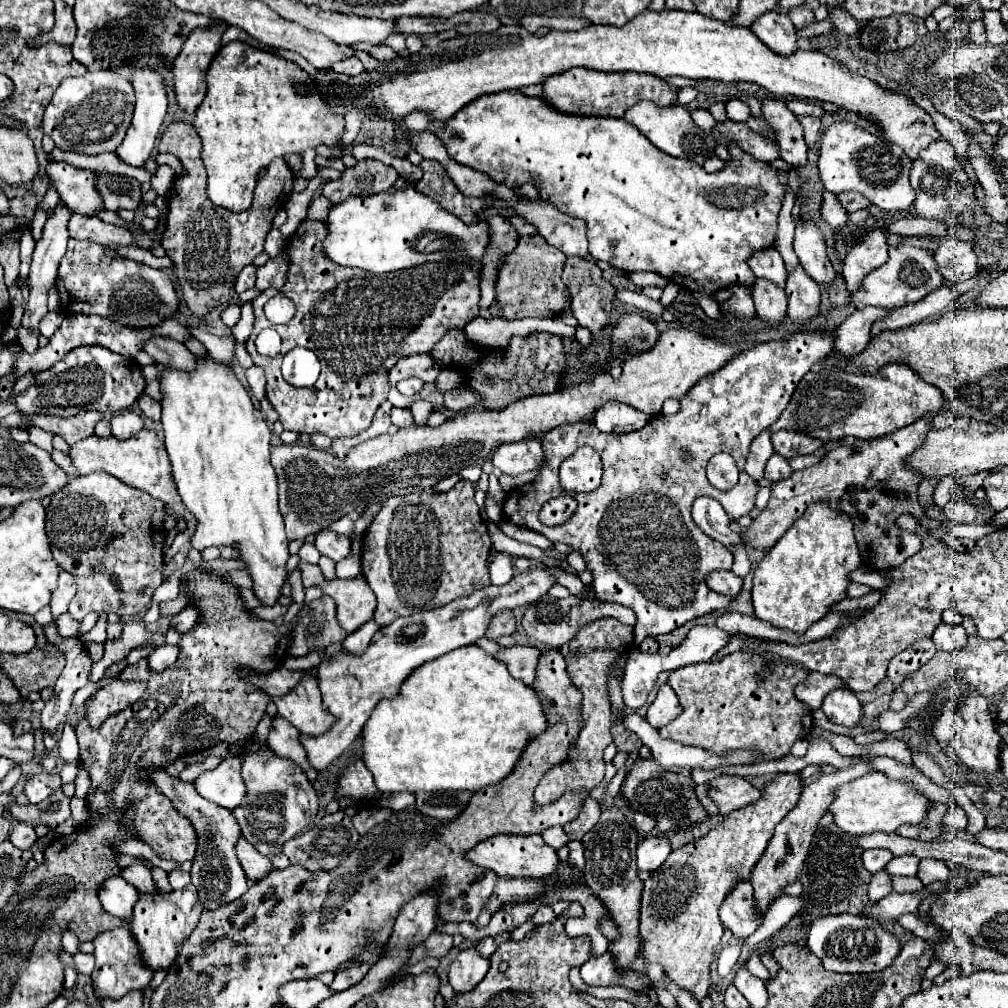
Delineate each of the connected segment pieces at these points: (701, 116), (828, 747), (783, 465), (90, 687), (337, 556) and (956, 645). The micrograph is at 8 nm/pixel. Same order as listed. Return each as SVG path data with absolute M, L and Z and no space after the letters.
M698 109L691 113L694 123L700 127L706 134L711 134L717 121L708 111L708 109Z
M810 738L808 740L808 754L802 758L804 768L810 764L832 764L836 768L844 768L852 758L840 756L826 738Z
M776 452L770 456L770 460L766 462L766 470L764 470L764 478L768 480L782 480L782 478L788 478L792 474L788 462L778 456Z
M89 682L87 686L80 688L74 695L72 708L75 710L82 708L88 697L90 698L96 692L95 686L94 683Z
M328 528L316 534L314 546L318 548L320 554L332 558L334 562L344 560L344 558L352 552L352 548L350 548L350 538L348 538L348 536L338 536L338 534L330 532Z
M946 622L936 626L932 638L936 642L936 648L944 650L944 652L954 652L954 650L960 650L968 644L966 630L962 626L950 626Z

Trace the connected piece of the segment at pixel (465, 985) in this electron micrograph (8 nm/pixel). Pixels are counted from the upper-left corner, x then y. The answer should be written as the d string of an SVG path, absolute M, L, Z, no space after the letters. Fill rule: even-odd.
M464 950L458 954L458 958L452 962L448 978L450 986L456 994L464 994L474 990L482 978L486 976L490 968L490 960L476 954L476 950Z

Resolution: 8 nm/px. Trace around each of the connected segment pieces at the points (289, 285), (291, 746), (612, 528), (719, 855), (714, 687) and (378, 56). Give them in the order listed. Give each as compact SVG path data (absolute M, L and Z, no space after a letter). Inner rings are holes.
M304 220L286 242L290 272L282 292L294 302L296 314L288 324L274 326L282 338L280 356L274 360L262 358L254 344L256 332L250 334L246 350L254 364L266 372L266 396L280 414L284 430L318 432L336 440L358 436L370 426L376 408L388 398L388 370L400 358L430 352L444 332L450 328L462 330L478 316L480 280L468 264L456 264L454 270L452 264L440 262L384 276L336 266L322 250L326 236L324 222ZM294 346L318 352L322 374L312 388L298 390L280 374L282 356Z
M276 716L272 722L272 730L268 734L268 746L280 754L282 758L288 758L298 764L298 768L308 776L310 782L316 780L318 772L312 768L312 764L306 758L306 750L300 742L300 732L284 718Z
M798 332L786 338L786 346L782 342L768 342L736 354L720 370L700 378L680 400L680 410L676 414L672 416L656 414L642 430L634 430L628 434L604 434L596 430L592 422L558 426L542 436L546 466L530 484L524 484L522 488L514 488L508 492L504 514L520 526L542 532L552 542L566 542L568 546L576 548L586 560L586 568L594 574L594 582L592 582L594 596L602 602L616 602L634 610L636 644L642 644L646 638L670 634L672 630L680 628L682 624L698 616L704 616L716 610L726 610L735 597L712 592L706 584L706 578L714 570L732 570L732 554L720 542L706 536L694 524L690 516L690 506L698 496L712 496L724 506L724 510L730 514L732 520L748 514L754 508L754 498L758 488L756 488L756 482L744 472L744 462L748 456L750 442L772 422L776 422L784 406L788 406L788 398L792 396L792 390L796 388L800 378L816 362L826 358L830 352L832 352L832 338L828 338L828 334ZM579 446L591 446L600 454L604 464L602 484L594 492L572 494L572 498L576 498L578 502L576 512L564 524L550 528L540 522L538 510L552 498L566 496L566 492L558 484L558 462L566 460ZM684 452L688 452L690 456L688 460L684 460L682 456ZM718 452L726 452L734 456L740 468L738 484L726 492L712 488L712 484L706 478L706 464Z
M788 772L788 774L774 778L762 790L760 802L754 802L752 806L746 806L744 810L736 810L736 814L730 814L728 818L724 818L704 838L674 850L666 858L666 862L660 866L660 870L654 870L650 878L644 882L642 906L640 906L640 934L644 938L644 958L646 962L658 962L664 968L664 972L670 976L670 980L674 980L678 986L686 988L694 996L704 998L712 990L710 966L716 958L716 946L720 944L720 938L724 934L722 922L718 918L720 904L734 890L738 882L750 880L752 868L764 856L774 836L776 824L782 822L784 816L794 808L794 804L800 798L800 792L802 792L802 784L800 784L798 774Z
M734 652L718 662L698 662L678 668L670 674L668 684L676 692L682 704L682 714L660 730L662 738L676 740L686 746L698 746L712 754L728 754L732 750L760 752L760 762L778 760L788 756L796 740L806 740L814 728L812 710L794 696L796 684L808 678L808 670L800 664L772 662L772 674L766 680L756 680L754 672L764 664L764 656L756 652Z
M359 42L358 44L352 45L352 48L355 51L367 51L373 58L375 58L379 62L394 61L399 57L391 47L386 45L373 46L365 42Z

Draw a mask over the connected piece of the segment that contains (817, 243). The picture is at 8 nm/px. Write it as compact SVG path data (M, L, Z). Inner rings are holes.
M810 218L804 220L796 228L794 252L798 254L800 264L806 270L806 274L820 288L830 288L834 284L834 280L838 278L838 272L832 268L832 264L826 256L826 244L818 232L816 222L812 222Z

